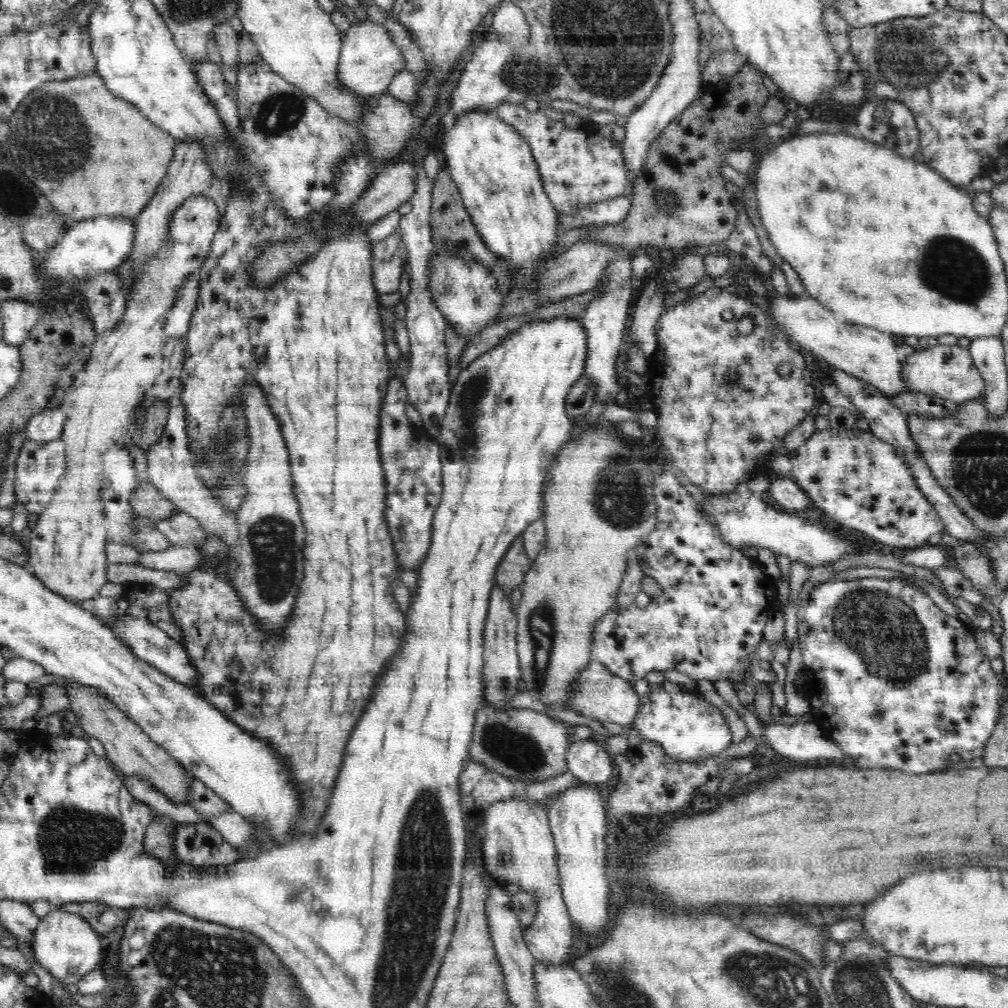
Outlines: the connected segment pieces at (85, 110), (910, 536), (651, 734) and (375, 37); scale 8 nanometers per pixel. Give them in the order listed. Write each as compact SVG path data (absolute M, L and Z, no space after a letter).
M90 73L81 75L80 77L70 78L68 80L56 80L50 83L45 83L42 88L34 90L28 94L29 96L20 104L20 107L10 116L8 123L10 128L9 138L7 139L4 151L12 158L12 162L18 167L24 176L27 176L37 187L42 191L42 194L52 203L55 211L64 215L70 223L81 220L93 219L97 216L111 216L118 218L135 218L139 215L146 204L150 202L150 198L156 194L162 178L166 176L166 170L172 162L174 156L174 146L178 139L175 136L170 136L168 132L162 132L160 128L156 128L148 118L144 118L140 114L138 108L134 108L130 102L116 98L110 89L106 87L104 79L98 73Z
M828 427L824 430L816 429L814 434L795 450L789 450L790 463L792 464L791 479L798 484L798 487L811 498L811 503L814 504L816 509L823 511L823 516L829 521L842 524L846 528L852 528L859 532L865 533L868 537L874 540L878 545L896 546L898 548L906 547L915 549L916 547L922 547L927 544L928 538L932 534L942 532L944 530L944 522L938 512L934 509L934 506L928 501L926 495L922 493L916 485L915 479L911 467L897 454L897 449L891 444L887 444L884 439L880 439L878 435L874 435L871 430L862 431L858 429L835 429L834 427Z
M667 680L650 685L650 694L640 697L640 710L634 721L631 727L642 735L642 746L658 743L676 761L710 758L732 743L732 732L720 709L706 701L703 695L694 695L686 685Z
M370 19L352 23L343 34L338 62L338 83L355 96L370 98L383 93L390 86L392 78L405 68L406 59L402 55L388 30Z

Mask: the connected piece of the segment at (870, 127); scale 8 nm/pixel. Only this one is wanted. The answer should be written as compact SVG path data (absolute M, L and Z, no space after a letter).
M882 99L868 101L861 107L862 109L857 117L857 127L862 138L890 148L904 158L912 159L916 151L919 150L920 139L919 130L910 109L903 104L899 104L899 102Z

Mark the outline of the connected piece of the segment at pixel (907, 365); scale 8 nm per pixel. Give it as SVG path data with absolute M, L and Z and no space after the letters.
M938 343L927 349L917 347L905 360L901 375L901 379L909 390L950 399L955 403L977 399L983 394L985 387L982 375L975 367L969 349L958 344L948 346Z

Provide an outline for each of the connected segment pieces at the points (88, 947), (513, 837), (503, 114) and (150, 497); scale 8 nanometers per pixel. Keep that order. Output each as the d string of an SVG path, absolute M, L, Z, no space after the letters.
M53 907L45 917L40 919L31 947L36 961L54 978L64 984L77 984L82 977L99 967L101 937L80 915Z
M529 798L500 800L500 802L494 802L488 806L481 824L486 834L482 844L484 850L482 860L484 860L483 864L486 872L494 879L504 881L512 890L531 892L537 896L535 898L537 907L534 923L523 932L523 940L530 953L538 963L554 966L564 965L573 945L573 927L559 885L557 850L555 849L555 842L544 805Z
M522 102L503 103L496 114L529 144L543 188L558 213L574 216L588 204L633 194L634 185L630 182L630 169L622 155L622 147L612 140L600 133L586 133L582 127L572 129L537 110L526 110Z
M148 482L139 484L139 488L136 488L134 495L130 498L130 504L137 517L155 521L172 517L178 510L172 501L166 499Z

